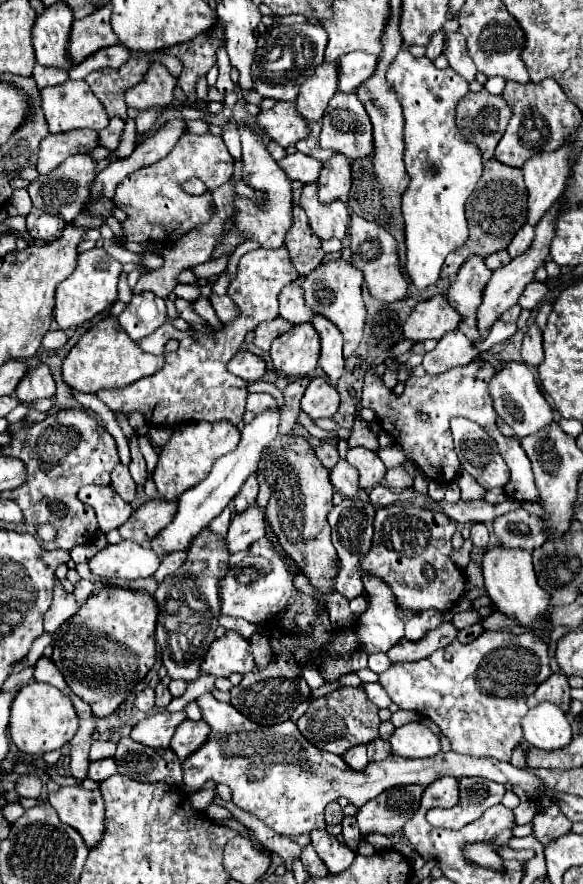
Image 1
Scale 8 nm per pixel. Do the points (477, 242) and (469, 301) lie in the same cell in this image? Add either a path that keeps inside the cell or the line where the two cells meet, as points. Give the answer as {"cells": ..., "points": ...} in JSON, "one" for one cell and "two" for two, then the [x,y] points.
{"cells":"two","points":[[451,279],[452,277],[455,277],[457,275],[457,272],[459,272],[461,266],[470,257],[477,255],[482,256],[485,259]]}

